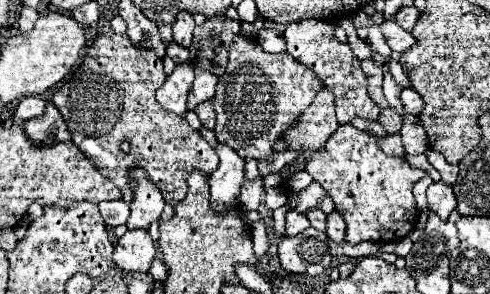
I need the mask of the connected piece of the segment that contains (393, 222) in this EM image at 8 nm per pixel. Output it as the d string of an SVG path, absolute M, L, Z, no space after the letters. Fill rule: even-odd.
M343 124L327 140L323 150L311 156L305 170L321 182L325 192L333 198L335 208L343 214L347 222L347 244L359 244L363 240L397 242L415 228L417 204L413 186L425 176L425 170L411 168L403 156L383 154L377 136Z

